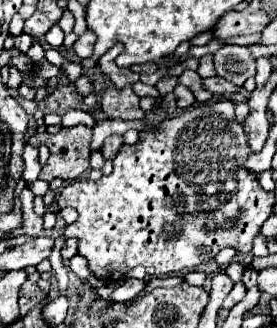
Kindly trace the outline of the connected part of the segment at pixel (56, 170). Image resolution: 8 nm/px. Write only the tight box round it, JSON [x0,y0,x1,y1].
[31,125,91,181]

